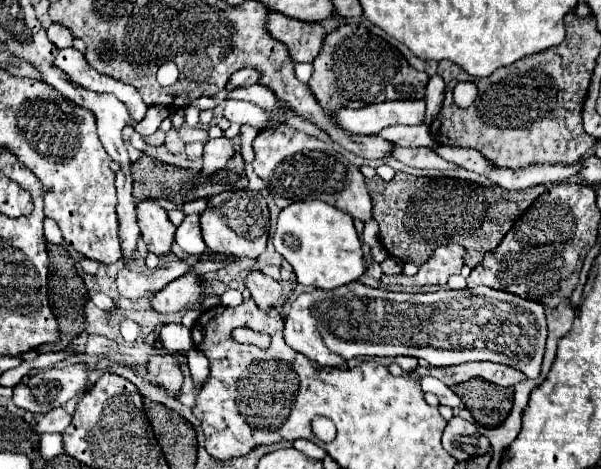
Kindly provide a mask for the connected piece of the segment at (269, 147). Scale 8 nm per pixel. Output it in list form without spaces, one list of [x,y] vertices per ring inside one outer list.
[[[286,124],[262,130],[254,138],[254,172],[266,182],[270,196],[278,208],[298,200],[322,200],[362,222],[372,220],[372,200],[368,196],[364,176],[348,158],[336,152],[326,142],[320,142]]]

